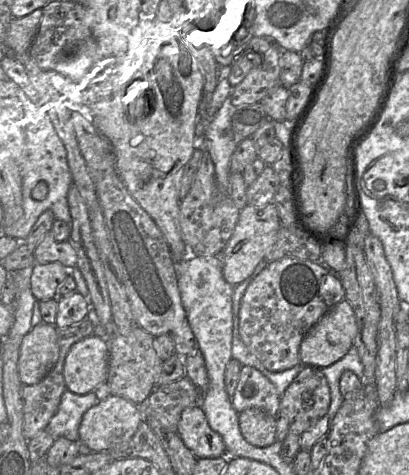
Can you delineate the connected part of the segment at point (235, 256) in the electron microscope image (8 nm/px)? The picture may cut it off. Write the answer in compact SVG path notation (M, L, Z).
M274 202L262 205L247 203L239 211L232 236L221 254L224 279L233 286L247 279L270 251L276 241L279 228L280 219Z

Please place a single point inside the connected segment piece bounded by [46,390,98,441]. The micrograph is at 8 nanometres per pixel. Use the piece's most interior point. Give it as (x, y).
(65, 422)

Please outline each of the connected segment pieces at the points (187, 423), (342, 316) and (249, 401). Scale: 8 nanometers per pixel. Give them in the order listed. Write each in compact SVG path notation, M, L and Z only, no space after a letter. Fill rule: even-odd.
M199 404L182 412L177 433L197 459L225 456L224 441L211 429Z
M344 298L306 332L300 343L300 361L318 368L329 366L348 352L356 334L355 313Z
M242 366L239 380L231 398L235 410L257 408L271 416L279 412L281 395L275 386L259 370Z

